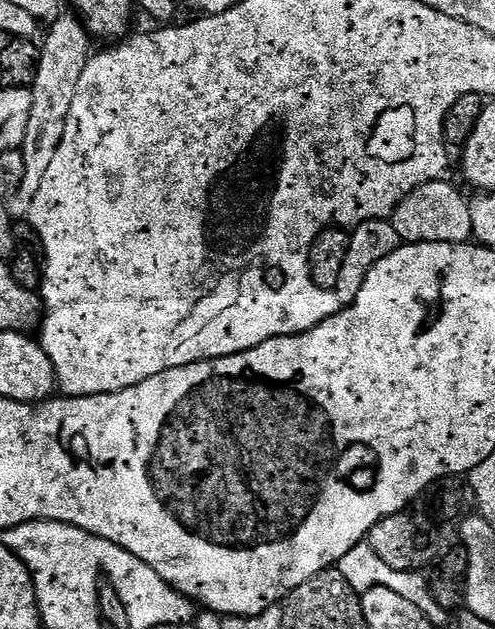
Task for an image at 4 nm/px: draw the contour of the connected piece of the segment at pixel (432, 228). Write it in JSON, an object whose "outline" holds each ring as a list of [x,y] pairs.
{"outline":[[[448,181],[426,183],[406,195],[389,216],[403,243],[466,243],[472,238],[470,202]]]}

